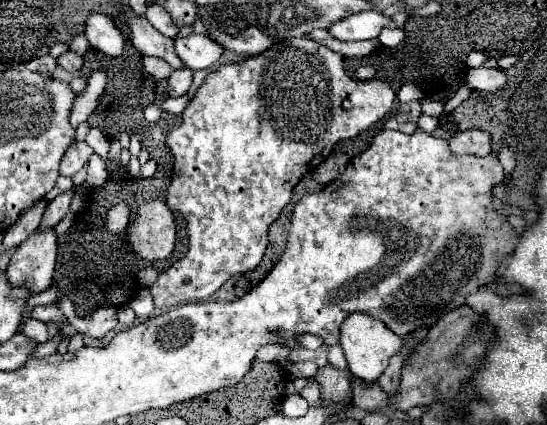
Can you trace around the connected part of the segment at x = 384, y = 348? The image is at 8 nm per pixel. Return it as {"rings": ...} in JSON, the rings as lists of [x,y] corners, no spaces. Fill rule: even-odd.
{"rings":[[[352,313],[340,329],[340,345],[344,349],[346,361],[348,361],[348,369],[364,379],[364,381],[376,381],[388,367],[390,357],[400,349],[402,339],[392,333],[382,321],[366,315],[366,313]]]}

